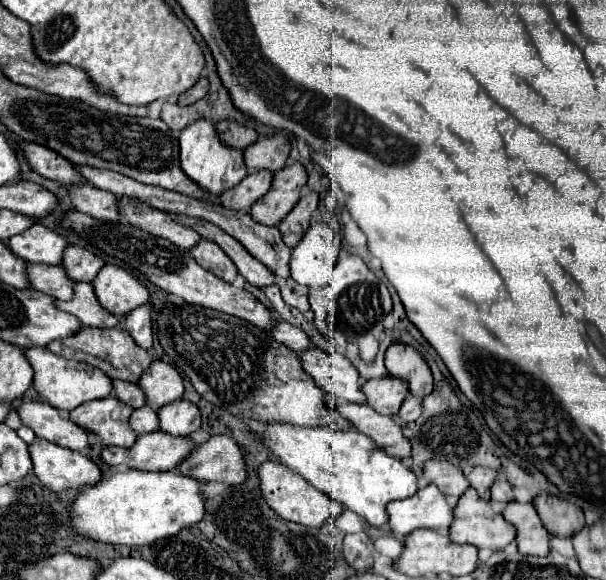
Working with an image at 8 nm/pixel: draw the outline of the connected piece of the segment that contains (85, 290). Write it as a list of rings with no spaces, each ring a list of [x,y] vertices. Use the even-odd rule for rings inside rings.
[[[74,283],[74,297],[70,301],[56,301],[56,307],[78,317],[86,327],[116,327],[124,319],[108,315],[98,303],[90,283]]]

